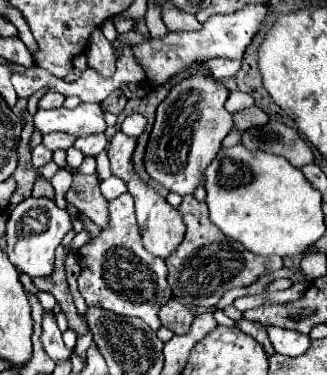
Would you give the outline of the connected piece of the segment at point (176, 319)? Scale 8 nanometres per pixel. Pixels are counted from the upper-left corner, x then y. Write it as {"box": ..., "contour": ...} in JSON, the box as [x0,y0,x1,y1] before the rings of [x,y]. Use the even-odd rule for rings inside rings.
{"box":[159,299,193,335],"contour":[[[169,299],[169,301],[161,307],[161,311],[159,311],[159,319],[161,319],[161,323],[163,323],[167,329],[171,329],[175,335],[185,335],[185,333],[189,333],[193,315],[191,315],[191,311],[189,311],[185,305],[181,305],[181,303],[175,301],[175,299]]]}

